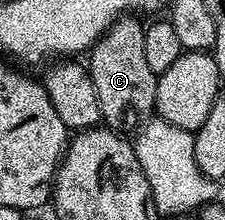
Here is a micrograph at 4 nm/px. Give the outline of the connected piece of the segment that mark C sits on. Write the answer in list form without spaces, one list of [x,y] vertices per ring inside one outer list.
[[[137,18],[117,19],[88,52],[88,70],[92,85],[96,85],[96,97],[100,97],[102,123],[119,133],[137,132],[155,114],[158,76],[152,73],[144,54],[146,28],[134,19]]]

